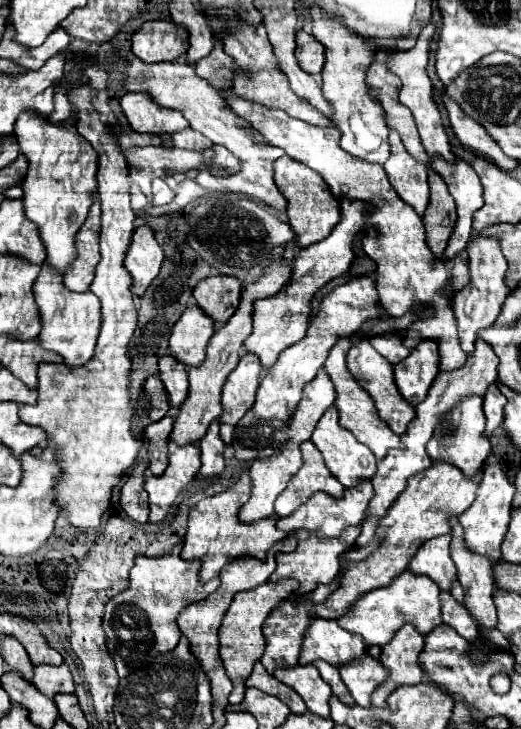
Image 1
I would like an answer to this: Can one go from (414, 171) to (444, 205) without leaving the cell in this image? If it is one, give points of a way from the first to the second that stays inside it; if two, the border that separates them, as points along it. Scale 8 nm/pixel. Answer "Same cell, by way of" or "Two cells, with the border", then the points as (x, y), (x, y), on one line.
Two cells, with the border (422, 216), (425, 214), (425, 211), (427, 210), (428, 202), (430, 199), (430, 189), (428, 184), (429, 164)

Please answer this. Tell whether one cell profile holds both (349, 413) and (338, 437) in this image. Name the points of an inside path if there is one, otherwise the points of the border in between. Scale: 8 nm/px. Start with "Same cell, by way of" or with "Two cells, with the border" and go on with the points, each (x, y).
Two cells, with the border (334, 406), (338, 409), (340, 424), (346, 430), (351, 431), (363, 445), (367, 445), (378, 460)

